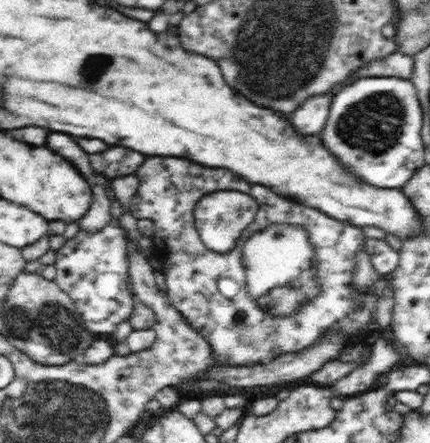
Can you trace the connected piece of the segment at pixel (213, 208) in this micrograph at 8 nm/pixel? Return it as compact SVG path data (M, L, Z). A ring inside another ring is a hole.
M217 191L203 196L195 208L193 218L203 244L217 252L229 252L243 240L243 230L253 223L258 213L257 201L247 194L237 191Z

